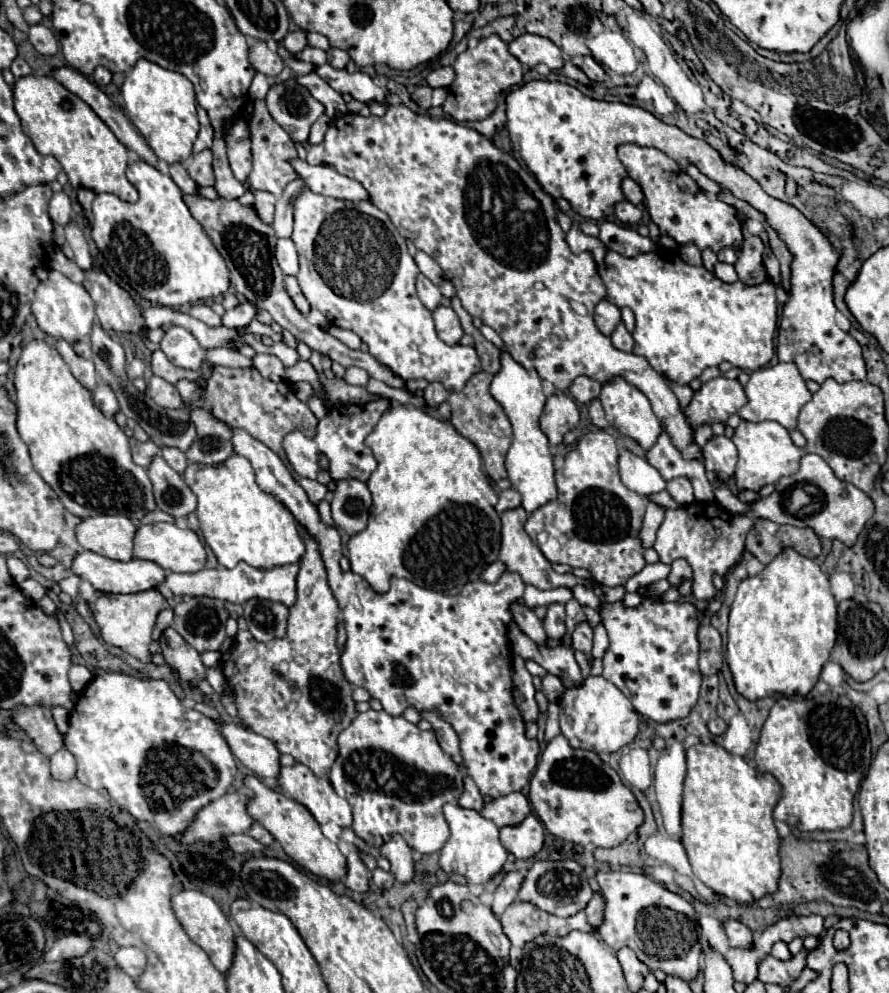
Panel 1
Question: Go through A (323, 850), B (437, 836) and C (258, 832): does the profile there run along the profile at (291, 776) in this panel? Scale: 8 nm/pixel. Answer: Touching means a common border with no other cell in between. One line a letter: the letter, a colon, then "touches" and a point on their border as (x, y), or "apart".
A: touches (298, 803)
B: touches (338, 794)
C: apart

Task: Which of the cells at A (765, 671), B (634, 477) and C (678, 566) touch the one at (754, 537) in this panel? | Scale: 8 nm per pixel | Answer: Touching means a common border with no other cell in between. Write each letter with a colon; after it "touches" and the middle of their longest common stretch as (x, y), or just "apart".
A: touches (795, 550)
B: apart
C: apart

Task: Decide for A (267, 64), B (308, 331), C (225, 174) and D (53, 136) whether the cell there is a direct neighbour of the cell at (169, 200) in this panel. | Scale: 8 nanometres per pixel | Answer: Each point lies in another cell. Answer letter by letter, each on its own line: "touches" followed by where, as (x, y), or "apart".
A: apart
B: touches (210, 239)
C: apart
D: touches (130, 183)

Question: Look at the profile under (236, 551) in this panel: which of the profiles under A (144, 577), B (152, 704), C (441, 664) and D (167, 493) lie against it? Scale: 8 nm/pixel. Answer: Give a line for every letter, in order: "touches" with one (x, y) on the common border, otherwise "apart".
A: apart
B: apart
C: touches (264, 489)
D: touches (192, 493)

